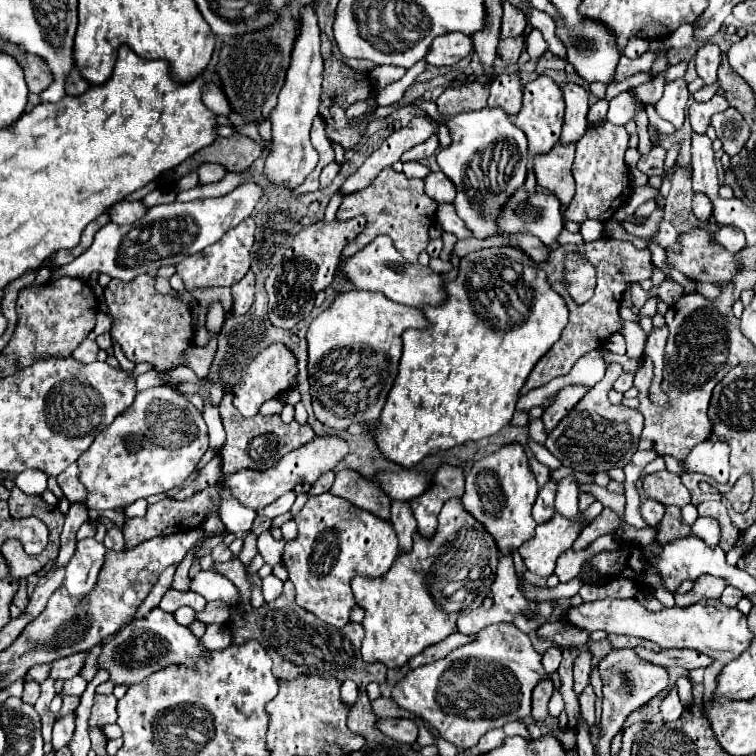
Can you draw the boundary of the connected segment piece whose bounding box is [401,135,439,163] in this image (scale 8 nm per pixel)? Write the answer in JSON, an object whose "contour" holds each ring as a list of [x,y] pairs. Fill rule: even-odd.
{"contour":[[[431,135],[425,143],[421,143],[421,145],[413,147],[413,149],[409,149],[407,153],[403,153],[401,161],[407,163],[407,161],[421,161],[421,159],[427,159],[427,157],[431,157],[431,155],[437,151],[437,147],[439,147],[437,135]]]}

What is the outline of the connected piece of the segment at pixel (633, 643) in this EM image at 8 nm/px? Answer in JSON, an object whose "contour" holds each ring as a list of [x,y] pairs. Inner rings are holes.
{"contour":[[[607,635],[611,647],[647,647],[651,651],[657,651],[655,643],[649,643],[649,641],[643,641],[643,639],[633,639],[633,637],[625,637],[625,635]]]}

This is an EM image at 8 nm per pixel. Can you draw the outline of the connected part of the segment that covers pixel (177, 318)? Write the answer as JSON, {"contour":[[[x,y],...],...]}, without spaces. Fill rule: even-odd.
{"contour":[[[137,275],[131,281],[111,279],[111,283],[105,289],[105,301],[109,307],[109,315],[113,319],[111,337],[117,341],[125,353],[125,357],[133,363],[149,363],[155,371],[171,371],[181,365],[185,365],[185,351],[193,345],[193,319],[189,305],[181,303],[173,295],[163,295],[155,289],[155,279],[149,275]]]}

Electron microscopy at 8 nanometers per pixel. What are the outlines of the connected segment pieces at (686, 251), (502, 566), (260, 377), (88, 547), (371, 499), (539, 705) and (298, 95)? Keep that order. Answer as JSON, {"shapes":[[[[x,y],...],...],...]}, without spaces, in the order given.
{"shapes":[[[[695,227],[691,233],[679,235],[681,251],[667,251],[667,261],[695,281],[723,283],[725,279],[731,279],[739,269],[733,253],[717,243],[711,243],[709,239],[711,233],[703,227]]],[[[505,555],[505,557],[499,559],[495,583],[493,583],[491,589],[493,589],[493,607],[491,609],[475,609],[469,615],[463,615],[461,619],[457,619],[457,627],[459,627],[461,633],[465,633],[465,635],[479,633],[483,627],[493,625],[493,623],[513,623],[523,633],[531,633],[531,631],[535,631],[535,629],[539,629],[541,625],[547,623],[547,619],[551,617],[551,611],[555,607],[555,601],[533,603],[523,595],[519,577],[515,573],[515,567],[513,567],[513,561],[511,561],[511,555]]],[[[271,343],[265,351],[261,351],[243,369],[239,383],[233,387],[233,405],[241,411],[243,417],[253,417],[253,415],[257,415],[259,407],[265,401],[287,393],[295,385],[297,385],[297,359],[295,359],[295,355],[283,343]]],[[[83,539],[77,543],[75,555],[65,567],[65,587],[71,596],[84,597],[93,590],[105,551],[105,545],[95,539]]],[[[343,469],[335,475],[335,483],[331,487],[331,493],[337,497],[347,499],[351,505],[369,511],[385,521],[389,521],[389,509],[391,509],[391,501],[385,499],[381,495],[381,489],[371,481],[363,479],[357,471],[351,469]]],[[[541,681],[535,689],[533,689],[533,719],[535,721],[545,721],[547,719],[547,703],[553,695],[553,683],[551,681]]],[[[313,7],[301,9],[301,31],[293,47],[291,65],[287,71],[285,85],[279,93],[279,103],[271,111],[271,125],[273,125],[273,147],[269,157],[265,159],[265,177],[273,185],[285,185],[287,189],[295,189],[305,181],[305,177],[317,165],[317,151],[309,141],[311,123],[317,117],[319,95],[321,95],[321,75],[323,75],[323,59],[319,51],[319,25]]]]}

